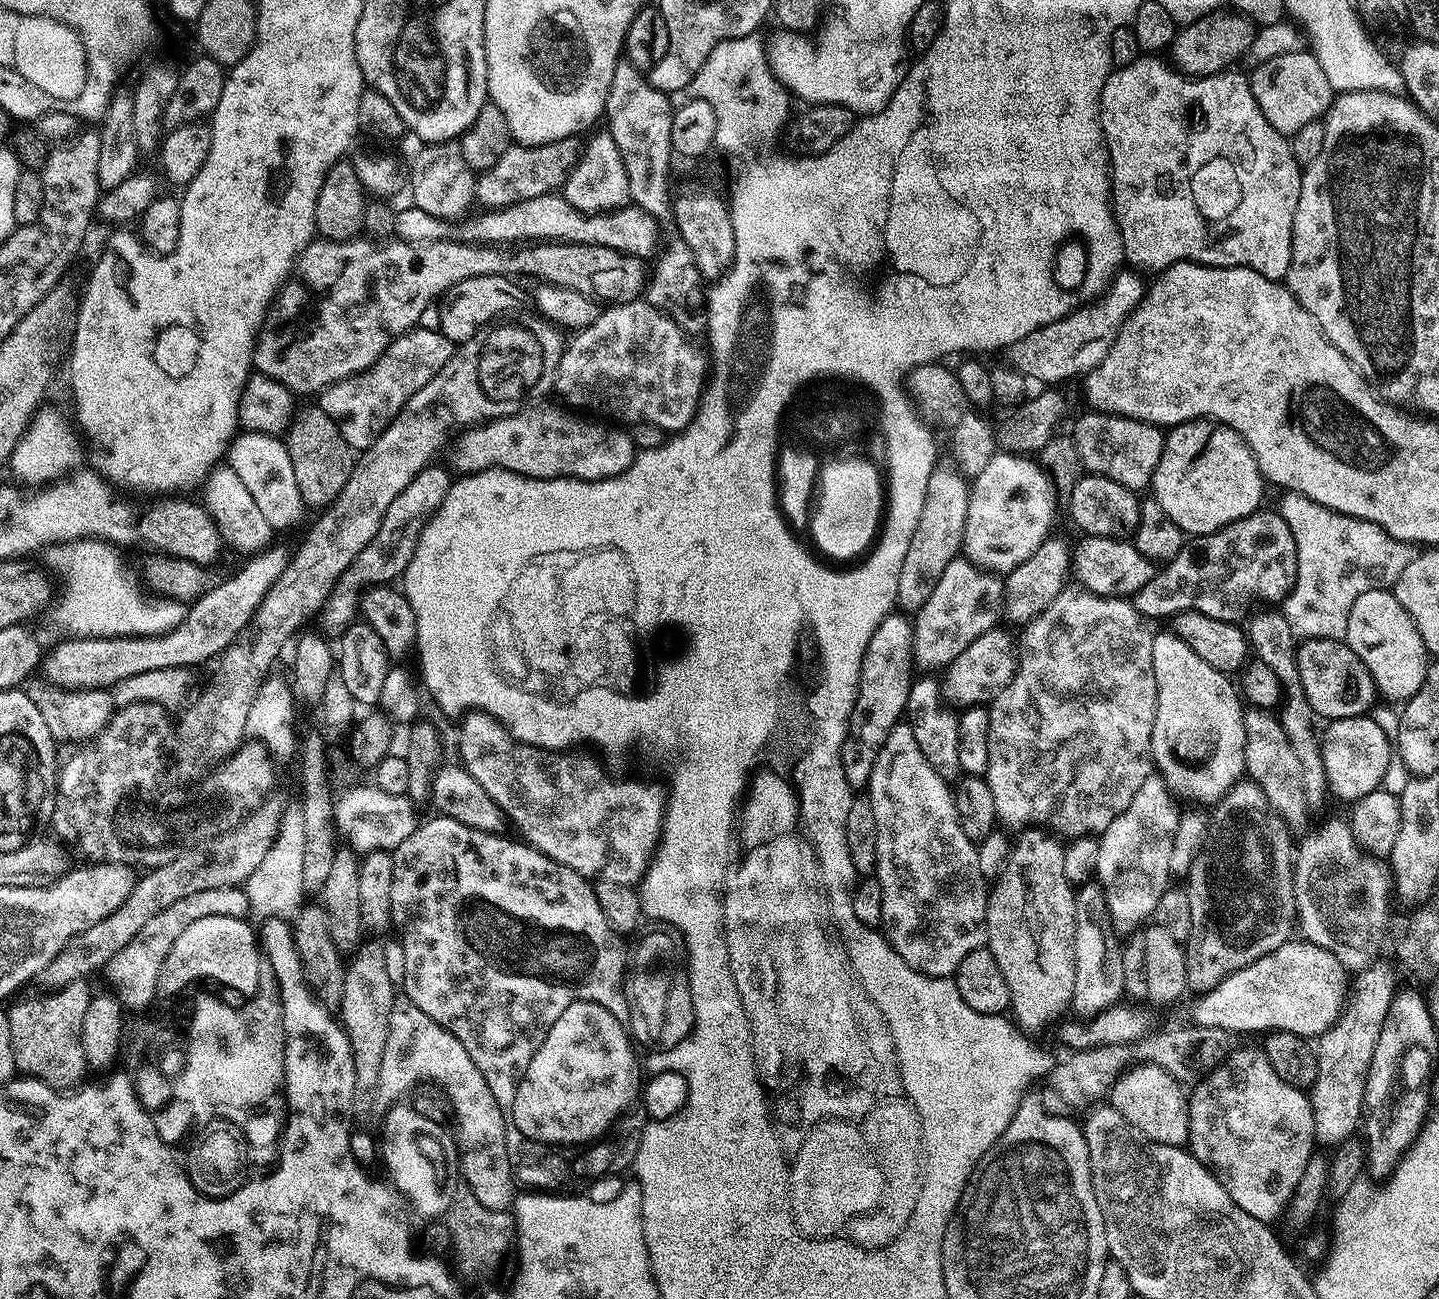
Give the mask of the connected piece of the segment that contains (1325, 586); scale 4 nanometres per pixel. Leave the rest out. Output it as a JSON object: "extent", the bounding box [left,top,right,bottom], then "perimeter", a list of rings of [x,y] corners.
{"extent":[1278,491,1418,641],"perimeter":[[[1285,491],[1281,496],[1284,497],[1280,500],[1278,514],[1290,528],[1296,547],[1296,581],[1282,601],[1286,622],[1290,622],[1290,630],[1294,630],[1294,634],[1301,641],[1314,638],[1344,640],[1350,618],[1350,606],[1354,606],[1354,598],[1366,594],[1366,590],[1391,589],[1398,574],[1402,574],[1402,570],[1406,570],[1406,566],[1410,566],[1410,562],[1418,554],[1417,549],[1406,542],[1393,539],[1369,520],[1343,516],[1340,512],[1315,504],[1297,492]]]}

